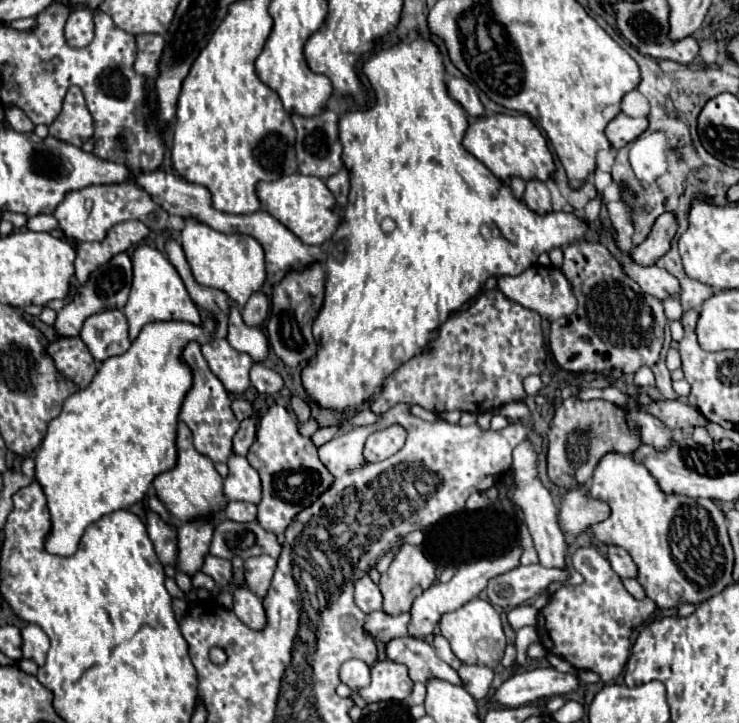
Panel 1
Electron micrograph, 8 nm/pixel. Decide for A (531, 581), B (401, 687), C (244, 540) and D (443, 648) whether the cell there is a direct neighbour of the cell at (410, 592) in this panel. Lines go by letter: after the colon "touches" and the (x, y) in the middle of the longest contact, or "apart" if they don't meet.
A: apart
B: apart
C: apart
D: apart

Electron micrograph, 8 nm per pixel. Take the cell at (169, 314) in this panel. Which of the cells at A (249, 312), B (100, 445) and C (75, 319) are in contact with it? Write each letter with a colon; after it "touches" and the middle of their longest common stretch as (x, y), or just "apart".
A: apart
B: touches (165, 320)
C: touches (131, 280)

